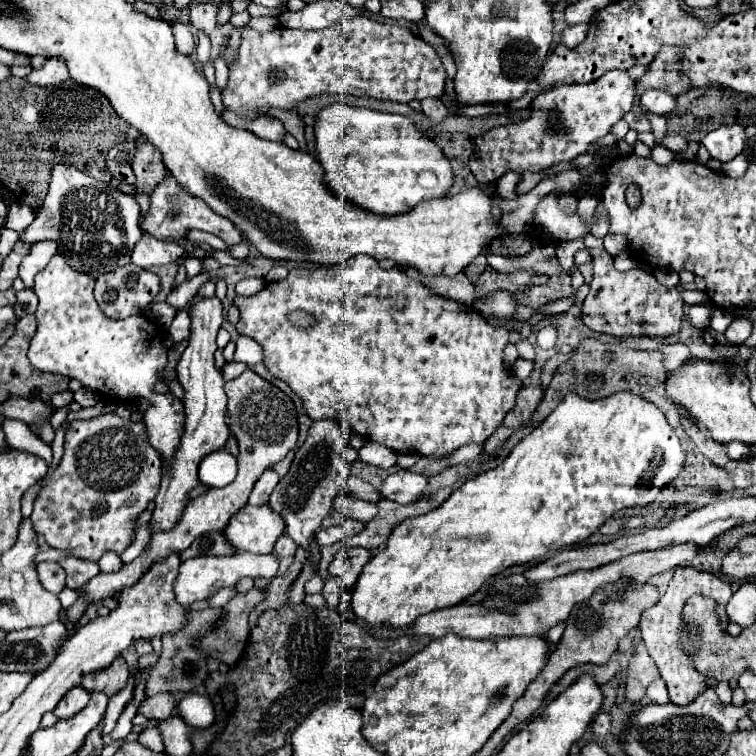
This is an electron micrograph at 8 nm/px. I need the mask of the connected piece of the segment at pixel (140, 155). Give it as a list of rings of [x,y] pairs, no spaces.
[[[142,142],[136,148],[132,168],[136,174],[136,188],[140,188],[146,194],[150,194],[154,186],[166,178],[164,174],[166,166],[162,162],[162,154],[160,150],[154,150],[154,146],[148,142]]]

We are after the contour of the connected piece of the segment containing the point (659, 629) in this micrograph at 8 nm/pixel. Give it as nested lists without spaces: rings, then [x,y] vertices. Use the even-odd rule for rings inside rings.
[[[676,568],[674,572],[674,578],[670,580],[670,586],[666,590],[666,594],[658,600],[656,606],[644,610],[642,618],[640,618],[640,632],[642,632],[642,638],[644,638],[644,644],[652,656],[652,660],[656,662],[666,686],[668,686],[668,692],[670,692],[670,702],[672,704],[690,704],[696,700],[696,696],[700,692],[704,692],[706,688],[710,688],[708,684],[708,676],[700,674],[694,666],[692,666],[692,660],[688,658],[688,654],[684,652],[684,648],[680,646],[680,630],[684,626],[682,619],[682,609],[686,600],[692,596],[692,594],[704,594],[704,596],[710,596],[714,602],[718,602],[718,618],[720,618],[720,628],[724,628],[728,632],[728,618],[726,618],[726,604],[732,596],[732,588],[730,588],[730,582],[710,574],[710,572],[700,572],[696,568]]]

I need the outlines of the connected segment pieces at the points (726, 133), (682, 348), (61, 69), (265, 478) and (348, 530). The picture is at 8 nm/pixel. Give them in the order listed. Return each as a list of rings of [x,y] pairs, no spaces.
[[[720,126],[718,130],[710,132],[702,144],[708,148],[710,156],[718,162],[730,162],[744,150],[744,126]]]
[[[670,344],[670,346],[662,346],[660,352],[664,354],[664,366],[668,370],[674,370],[682,364],[686,364],[690,360],[690,350],[686,344]]]
[[[46,58],[44,66],[40,70],[32,70],[32,74],[26,80],[36,86],[54,86],[68,78],[68,68],[64,66],[62,58]]]
[[[268,468],[268,470],[264,470],[264,474],[258,478],[258,482],[254,484],[254,490],[252,490],[252,494],[250,494],[250,500],[248,500],[248,504],[252,504],[252,506],[262,506],[262,504],[266,504],[268,502],[268,498],[270,498],[270,494],[272,494],[272,490],[274,490],[274,486],[278,484],[278,474],[272,470],[272,468]]]
[[[344,518],[340,526],[342,526],[346,538],[348,538],[348,536],[356,536],[356,534],[360,534],[360,530],[364,530],[364,522],[352,520],[352,518]]]

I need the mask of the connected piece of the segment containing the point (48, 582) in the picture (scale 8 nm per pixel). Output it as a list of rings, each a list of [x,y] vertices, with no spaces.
[[[40,562],[36,566],[38,570],[38,580],[40,584],[48,590],[48,592],[54,592],[54,594],[60,594],[66,586],[66,572],[56,564],[56,562]]]

